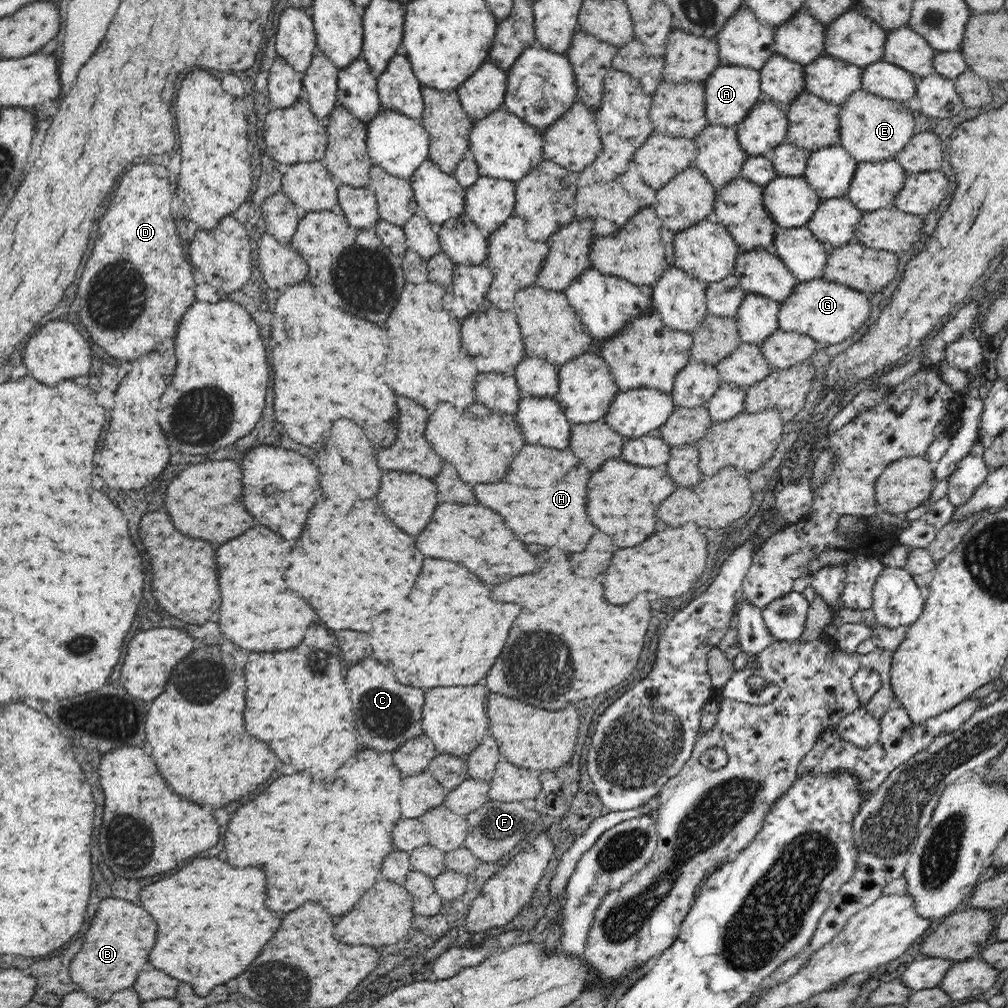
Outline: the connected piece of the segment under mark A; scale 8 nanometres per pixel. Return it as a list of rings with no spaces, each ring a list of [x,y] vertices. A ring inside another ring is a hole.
[[[720,65],[705,80],[706,91],[706,116],[710,124],[736,126],[740,124],[748,115],[754,105],[762,100],[761,74],[759,70],[754,70],[745,66],[722,66]]]

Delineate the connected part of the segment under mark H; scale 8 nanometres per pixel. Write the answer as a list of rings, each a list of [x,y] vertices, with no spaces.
[[[524,445],[512,462],[510,472],[498,484],[476,484],[474,494],[480,504],[490,506],[498,514],[504,516],[506,524],[514,530],[516,538],[526,544],[542,544],[542,546],[560,546],[566,552],[582,552],[590,538],[598,532],[586,514],[586,490],[588,490],[590,472],[584,463],[568,448],[553,449],[542,445]]]

